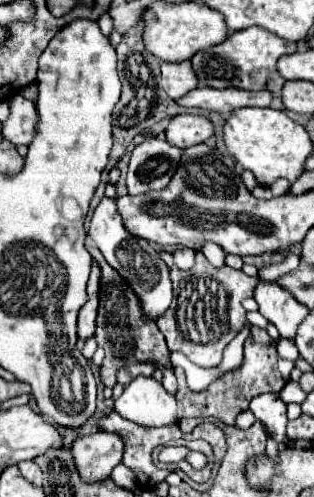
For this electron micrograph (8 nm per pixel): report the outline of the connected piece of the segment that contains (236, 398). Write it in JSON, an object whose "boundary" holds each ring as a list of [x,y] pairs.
{"boundary":[[[251,327],[251,333],[245,341],[245,359],[243,365],[231,371],[221,373],[205,391],[191,391],[187,387],[185,381],[185,371],[181,367],[175,367],[175,375],[179,381],[179,389],[177,389],[177,417],[215,417],[227,425],[235,423],[235,417],[239,415],[239,411],[247,409],[251,399],[267,393],[267,391],[281,391],[281,387],[285,385],[281,375],[277,373],[277,351],[275,351],[275,341],[269,337],[269,333],[265,329],[259,327]]]}

